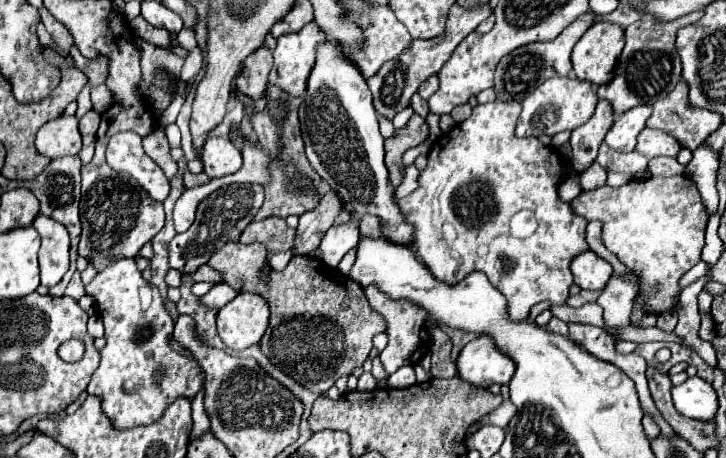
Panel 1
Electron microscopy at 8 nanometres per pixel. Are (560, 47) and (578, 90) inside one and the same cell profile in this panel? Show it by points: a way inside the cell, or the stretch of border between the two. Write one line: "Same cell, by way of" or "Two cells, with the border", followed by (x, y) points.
Two cells, with the border (522, 103), (545, 80), (550, 80), (555, 76), (565, 77), (572, 74)

